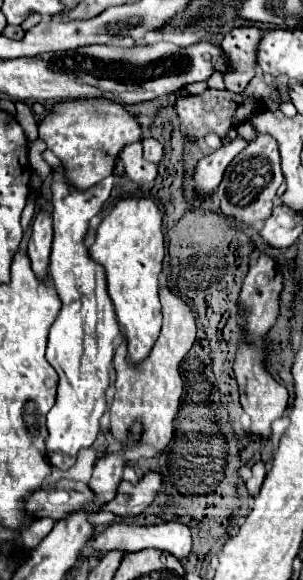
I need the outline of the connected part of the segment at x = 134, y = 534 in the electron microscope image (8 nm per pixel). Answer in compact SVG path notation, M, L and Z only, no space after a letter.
M163 522L155 526L113 524L95 540L93 548L101 552L137 552L143 548L157 548L181 560L191 552L191 532L181 522Z

